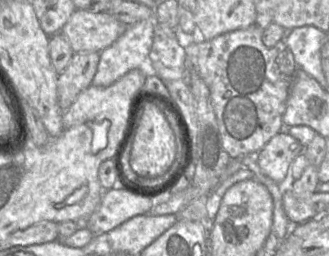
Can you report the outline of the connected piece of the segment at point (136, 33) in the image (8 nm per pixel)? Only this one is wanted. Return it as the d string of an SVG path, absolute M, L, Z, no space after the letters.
M154 17L128 25L115 42L100 52L99 64L91 85L107 87L130 70L146 68L154 28Z

